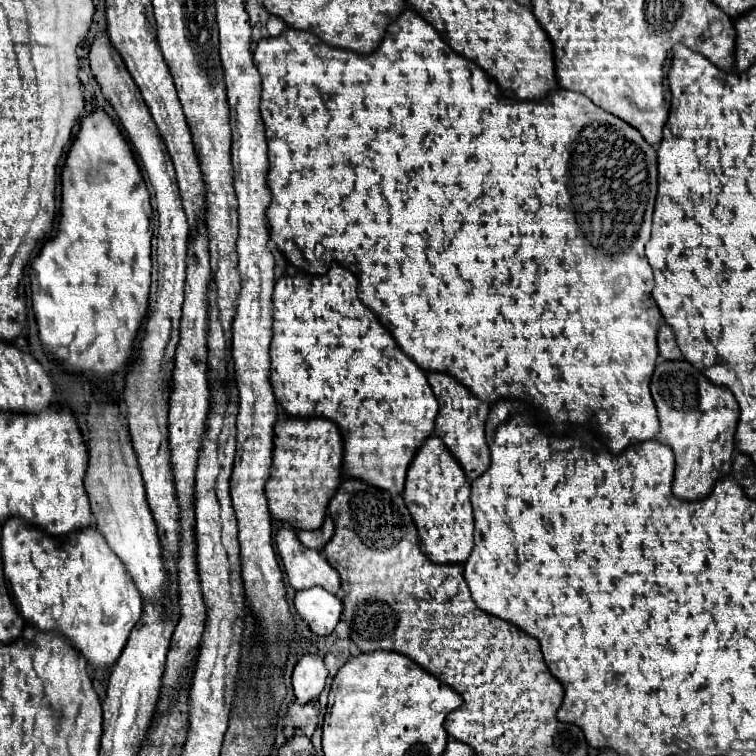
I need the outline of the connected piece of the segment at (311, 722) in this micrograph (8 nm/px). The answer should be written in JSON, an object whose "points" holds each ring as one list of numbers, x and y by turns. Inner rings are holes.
{"points":[[311,701,307,705,291,703,287,709,287,717,293,721,295,728,301,729,307,737,311,737,319,723,319,703,317,701]]}

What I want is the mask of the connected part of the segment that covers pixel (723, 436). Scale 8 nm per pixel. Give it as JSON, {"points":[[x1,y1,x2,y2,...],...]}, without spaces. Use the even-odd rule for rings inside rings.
{"points":[[661,361,655,367,653,379,651,379,651,395,659,413,661,429,657,433,657,441,663,445,669,445,675,453,675,481,673,481,673,495,685,501,703,499,711,493,715,481,719,477,725,477,731,473,731,459,733,459,733,433,739,419,739,405,733,397,733,393,727,387,715,385,705,375,695,369,689,361]]}

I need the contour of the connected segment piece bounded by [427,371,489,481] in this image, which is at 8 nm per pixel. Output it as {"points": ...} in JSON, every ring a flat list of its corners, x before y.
{"points":[[429,371,427,381,429,381,435,397,439,399,439,415,435,419,435,435,439,439,443,439,447,449,461,463,469,481,473,481,485,473,485,467,489,467,489,447,485,441,485,419,489,413,489,405,485,401,481,401,479,397,471,395,471,391,465,389,465,385,457,383,457,379,453,379,447,373]]}

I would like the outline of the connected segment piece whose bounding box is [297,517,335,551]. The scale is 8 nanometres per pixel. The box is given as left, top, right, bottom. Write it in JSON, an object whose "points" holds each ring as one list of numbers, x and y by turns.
{"points":[[327,517,327,521,323,523,323,527,315,529,315,531,299,531,299,533,297,533,297,537,299,537,299,541,301,541,305,547,321,551,321,549,329,543,329,539,333,537,333,533,335,533,333,519,331,519,331,517]]}

